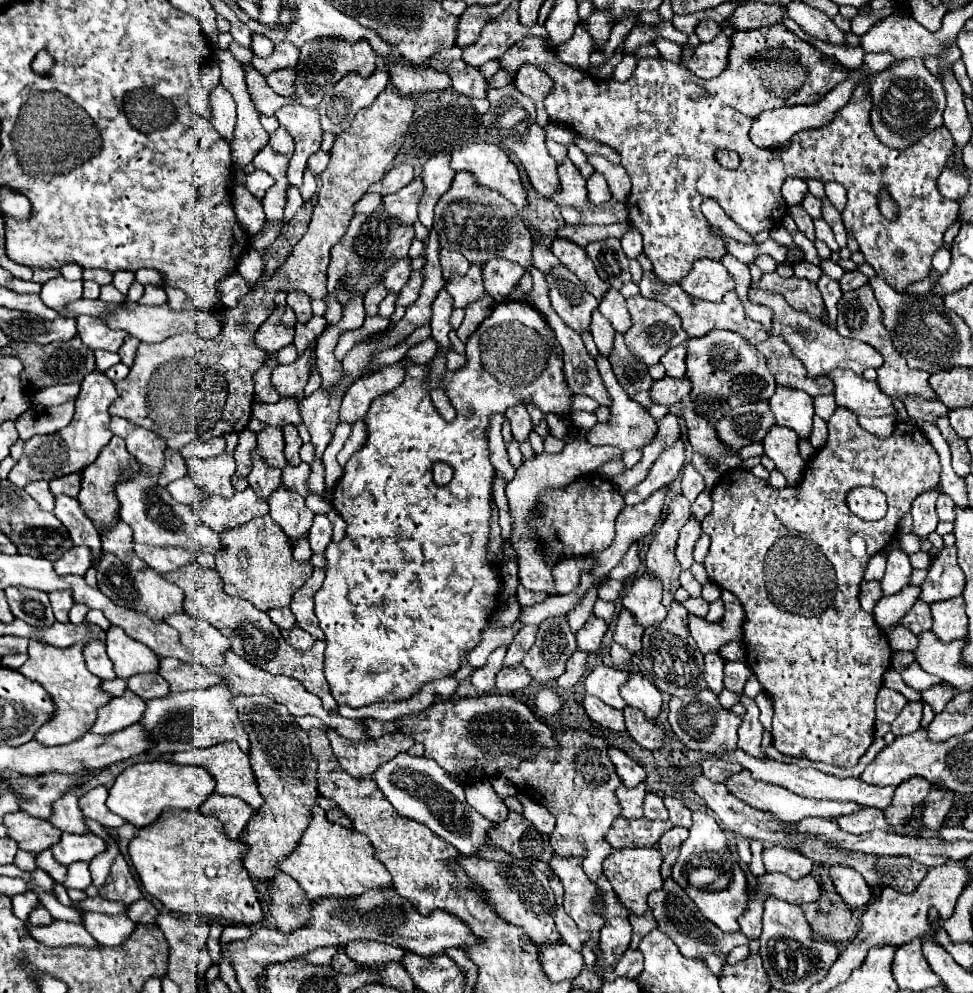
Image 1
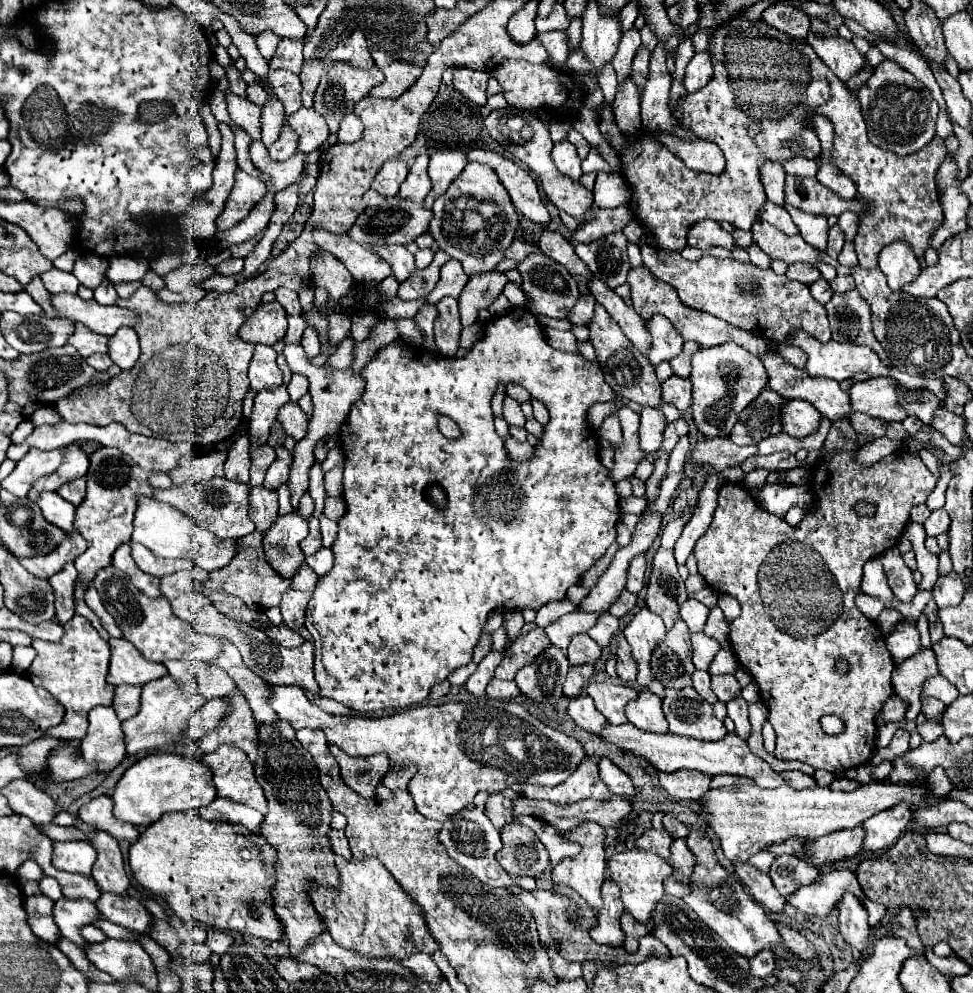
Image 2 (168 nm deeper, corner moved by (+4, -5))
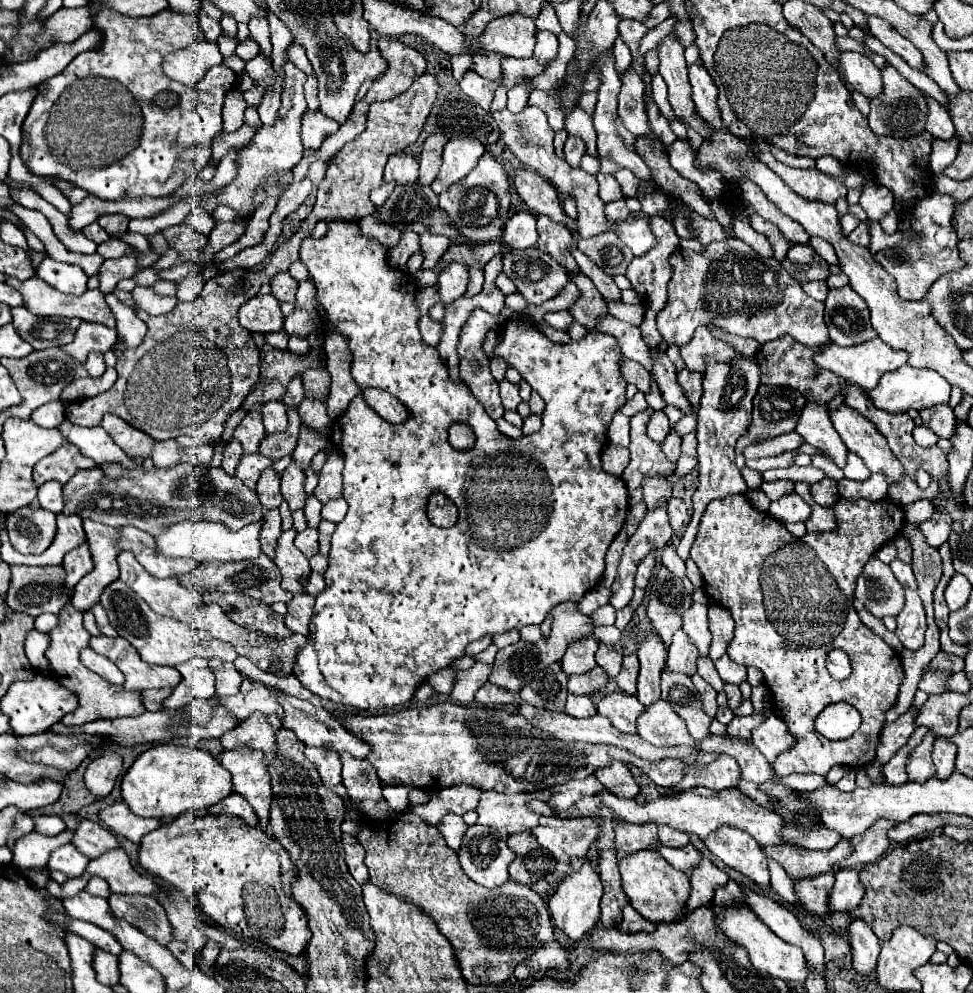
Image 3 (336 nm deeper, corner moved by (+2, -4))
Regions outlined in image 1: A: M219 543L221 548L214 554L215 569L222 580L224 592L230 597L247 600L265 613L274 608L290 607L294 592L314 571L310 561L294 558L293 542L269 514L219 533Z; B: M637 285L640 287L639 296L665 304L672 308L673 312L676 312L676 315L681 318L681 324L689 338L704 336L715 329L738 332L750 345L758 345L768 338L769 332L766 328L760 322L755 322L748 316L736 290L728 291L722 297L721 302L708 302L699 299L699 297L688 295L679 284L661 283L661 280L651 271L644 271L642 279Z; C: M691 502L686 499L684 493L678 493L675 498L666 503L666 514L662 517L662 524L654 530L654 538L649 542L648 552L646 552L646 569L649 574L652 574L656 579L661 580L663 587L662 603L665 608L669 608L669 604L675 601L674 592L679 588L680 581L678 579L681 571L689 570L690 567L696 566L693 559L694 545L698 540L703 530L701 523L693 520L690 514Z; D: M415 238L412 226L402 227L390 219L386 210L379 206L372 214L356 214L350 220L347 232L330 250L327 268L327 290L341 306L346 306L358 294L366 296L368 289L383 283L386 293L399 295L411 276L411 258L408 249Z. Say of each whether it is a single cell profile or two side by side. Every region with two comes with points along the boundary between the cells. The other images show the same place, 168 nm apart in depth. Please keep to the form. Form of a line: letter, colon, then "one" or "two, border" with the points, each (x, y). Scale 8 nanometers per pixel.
A: one
B: one
C: two, border (691, 517), (679, 529), (674, 548), (675, 558), (681, 570)
D: two, border (407, 257), (402, 256), (398, 259), (383, 274), (381, 282)

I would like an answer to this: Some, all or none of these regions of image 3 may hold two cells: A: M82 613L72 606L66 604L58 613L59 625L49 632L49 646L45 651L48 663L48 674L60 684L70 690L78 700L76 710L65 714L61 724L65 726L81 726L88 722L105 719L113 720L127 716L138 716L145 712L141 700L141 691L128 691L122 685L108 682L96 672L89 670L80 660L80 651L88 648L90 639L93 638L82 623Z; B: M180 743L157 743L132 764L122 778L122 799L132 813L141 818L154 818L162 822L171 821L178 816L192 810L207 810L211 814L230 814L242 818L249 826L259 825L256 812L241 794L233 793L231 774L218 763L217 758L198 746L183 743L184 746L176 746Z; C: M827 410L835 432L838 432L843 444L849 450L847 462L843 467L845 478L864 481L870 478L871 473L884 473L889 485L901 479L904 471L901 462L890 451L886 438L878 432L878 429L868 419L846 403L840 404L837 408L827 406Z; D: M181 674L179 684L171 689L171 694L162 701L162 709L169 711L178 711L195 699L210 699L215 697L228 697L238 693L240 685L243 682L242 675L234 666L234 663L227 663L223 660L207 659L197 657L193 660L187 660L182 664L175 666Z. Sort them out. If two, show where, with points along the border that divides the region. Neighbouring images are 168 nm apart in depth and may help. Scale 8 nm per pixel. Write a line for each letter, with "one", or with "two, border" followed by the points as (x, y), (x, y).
A: one
B: two, border (232, 793), (229, 793), (205, 809)
C: two, border (849, 451), (853, 451), (862, 460), (870, 473)
D: two, border (209, 661), (208, 666), (213, 674), (216, 696)

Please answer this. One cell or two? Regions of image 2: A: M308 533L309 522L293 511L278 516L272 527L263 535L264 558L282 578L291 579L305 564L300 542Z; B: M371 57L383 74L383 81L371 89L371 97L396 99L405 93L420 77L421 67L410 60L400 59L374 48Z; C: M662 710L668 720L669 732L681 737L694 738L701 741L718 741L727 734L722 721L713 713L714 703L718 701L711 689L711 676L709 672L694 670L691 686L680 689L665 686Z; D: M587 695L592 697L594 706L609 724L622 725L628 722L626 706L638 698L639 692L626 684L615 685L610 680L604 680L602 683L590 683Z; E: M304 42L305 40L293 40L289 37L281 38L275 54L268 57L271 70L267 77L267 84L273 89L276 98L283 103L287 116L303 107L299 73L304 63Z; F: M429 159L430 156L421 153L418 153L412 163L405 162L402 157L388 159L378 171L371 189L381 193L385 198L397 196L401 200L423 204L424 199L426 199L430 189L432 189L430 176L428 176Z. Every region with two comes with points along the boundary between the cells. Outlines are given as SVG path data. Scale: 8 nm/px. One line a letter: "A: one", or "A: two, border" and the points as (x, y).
A: one
B: one
C: two, border (690, 686), (701, 696), (712, 706)
D: one
E: two, border (271, 69), (284, 68), (298, 75)
F: two, border (410, 163), (408, 172), (400, 183), (397, 195)

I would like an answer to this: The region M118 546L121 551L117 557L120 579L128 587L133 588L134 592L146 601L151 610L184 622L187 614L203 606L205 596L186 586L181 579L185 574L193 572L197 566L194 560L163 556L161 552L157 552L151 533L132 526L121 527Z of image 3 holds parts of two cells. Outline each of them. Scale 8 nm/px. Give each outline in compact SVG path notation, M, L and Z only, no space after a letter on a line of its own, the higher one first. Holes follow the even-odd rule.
M132 526L121 527L118 546L120 551L132 552L138 563L149 574L157 578L181 578L185 574L193 572L197 566L197 563L191 558L167 558L167 556L163 556L161 552L157 552L151 533L146 533Z
M121 551L118 554L117 561L119 564L119 577L122 582L133 588L134 592L137 592L138 596L142 597L151 610L154 610L157 614L170 616L170 618L184 622L187 614L203 606L204 595L200 595L199 592L186 586L179 577L157 578L152 576L138 563L132 552Z

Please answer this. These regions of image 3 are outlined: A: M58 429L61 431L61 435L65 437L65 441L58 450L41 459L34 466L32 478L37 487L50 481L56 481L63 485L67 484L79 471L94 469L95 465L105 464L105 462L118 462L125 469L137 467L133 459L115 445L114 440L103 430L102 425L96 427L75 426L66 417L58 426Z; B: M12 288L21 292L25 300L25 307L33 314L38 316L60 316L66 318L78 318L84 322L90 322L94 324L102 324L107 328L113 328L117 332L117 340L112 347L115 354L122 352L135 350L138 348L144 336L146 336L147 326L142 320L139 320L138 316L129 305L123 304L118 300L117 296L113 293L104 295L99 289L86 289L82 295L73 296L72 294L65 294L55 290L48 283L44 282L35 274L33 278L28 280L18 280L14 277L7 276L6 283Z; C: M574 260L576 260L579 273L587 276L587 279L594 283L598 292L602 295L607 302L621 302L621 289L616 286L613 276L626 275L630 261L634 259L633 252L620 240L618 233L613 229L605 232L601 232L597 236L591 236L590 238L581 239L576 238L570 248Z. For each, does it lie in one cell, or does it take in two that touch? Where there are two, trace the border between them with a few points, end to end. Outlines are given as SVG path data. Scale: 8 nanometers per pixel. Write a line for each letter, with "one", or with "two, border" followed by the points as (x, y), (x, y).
A: two, border (65, 441), (73, 443), (83, 455), (89, 457), (95, 464)
B: two, border (105, 295), (105, 302), (109, 306), (116, 322), (115, 328)
C: two, border (575, 241), (576, 248), (611, 277)

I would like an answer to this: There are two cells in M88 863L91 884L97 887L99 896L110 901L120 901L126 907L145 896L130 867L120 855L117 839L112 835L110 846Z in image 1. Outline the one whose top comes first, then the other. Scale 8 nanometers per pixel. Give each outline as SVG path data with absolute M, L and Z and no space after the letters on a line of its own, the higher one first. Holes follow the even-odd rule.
M112 835L110 838L110 846L107 846L106 848L107 849L104 851L104 853L101 853L100 855L97 854L95 858L88 863L88 869L91 873L91 884L98 889L106 884L111 866L115 862L115 858L120 855L115 836Z
M122 855L115 858L106 884L98 890L99 896L110 901L120 901L126 907L145 896L139 882L133 877L130 867Z

